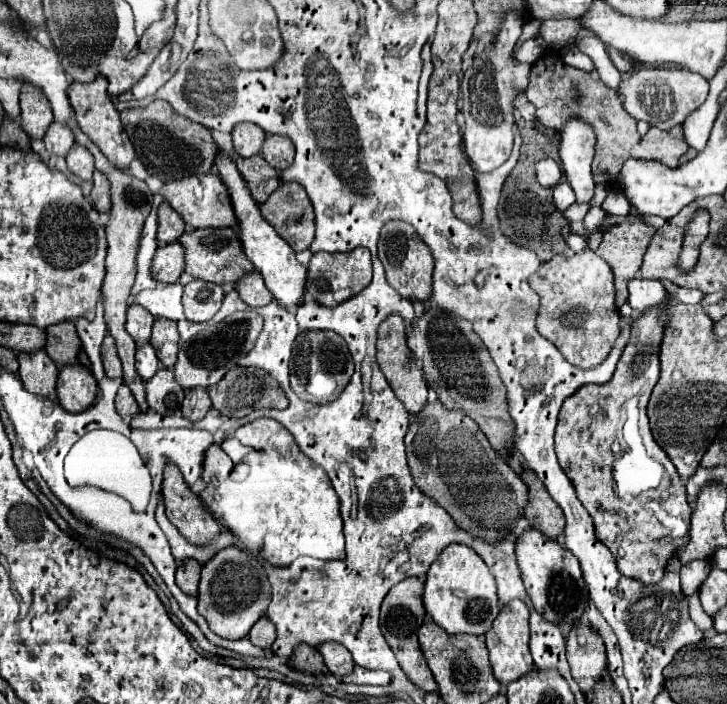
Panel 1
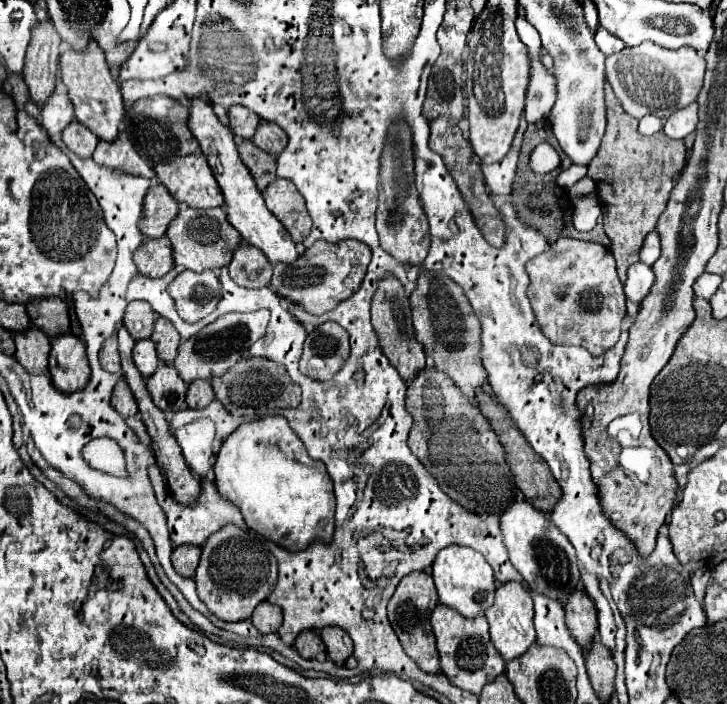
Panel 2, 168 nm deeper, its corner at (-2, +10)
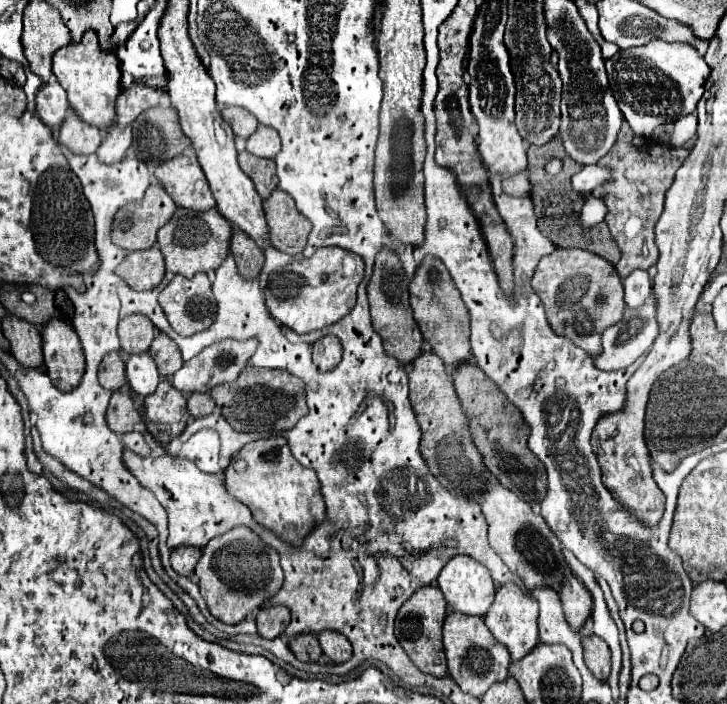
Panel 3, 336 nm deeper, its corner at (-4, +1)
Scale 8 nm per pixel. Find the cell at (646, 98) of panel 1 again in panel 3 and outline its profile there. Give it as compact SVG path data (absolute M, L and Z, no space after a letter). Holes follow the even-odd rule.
M652 39L642 47L618 51L606 59L606 71L624 119L638 137L646 139L652 135L654 127L672 125L678 117L690 115L710 77L710 67L692 45L668 43L662 39Z

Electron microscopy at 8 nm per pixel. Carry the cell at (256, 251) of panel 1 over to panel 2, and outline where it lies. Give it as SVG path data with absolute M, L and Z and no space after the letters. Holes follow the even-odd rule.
M192 100L192 108L190 108L190 130L196 136L196 140L200 142L200 148L214 172L214 178L218 180L222 194L224 194L224 202L226 202L226 214L228 214L228 222L232 222L232 226L242 234L242 238L250 244L256 246L264 252L264 256L272 262L272 264L292 264L296 262L296 258L300 256L294 248L294 242L290 238L290 234L286 232L286 228L282 226L282 222L266 208L264 198L260 194L260 190L254 184L254 178L250 174L250 170L242 164L238 150L236 150L236 142L234 142L234 134L230 128L226 128L224 124L220 124L220 120L216 118L216 114L212 112L212 108L208 106L206 100Z

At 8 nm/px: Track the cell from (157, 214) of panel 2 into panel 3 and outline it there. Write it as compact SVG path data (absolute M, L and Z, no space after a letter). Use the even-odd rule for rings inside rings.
M150 185L146 189L146 195L140 201L126 203L124 207L118 209L118 213L114 215L110 239L112 239L114 245L118 245L120 249L126 249L126 251L150 249L156 243L158 229L162 225L166 225L166 221L170 221L170 217L174 215L174 211L176 211L176 205L170 199L170 195L164 191L164 187L162 185Z

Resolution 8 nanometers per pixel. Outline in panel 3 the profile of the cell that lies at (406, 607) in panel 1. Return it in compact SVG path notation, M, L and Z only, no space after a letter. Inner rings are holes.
M422 587L418 589L398 611L394 631L396 637L402 645L402 649L408 653L412 663L428 675L434 677L444 677L446 675L446 655L444 655L444 645L442 645L442 623L448 613L446 599L438 587Z

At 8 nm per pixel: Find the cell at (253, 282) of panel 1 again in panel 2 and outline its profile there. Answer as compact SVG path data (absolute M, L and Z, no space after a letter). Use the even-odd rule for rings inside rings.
M242 242L228 266L232 280L244 288L264 288L272 280L272 264L254 246Z

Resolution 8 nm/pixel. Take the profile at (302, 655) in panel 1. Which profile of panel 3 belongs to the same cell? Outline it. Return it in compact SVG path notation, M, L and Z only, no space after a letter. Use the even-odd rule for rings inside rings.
M312 633L292 637L290 649L296 655L296 659L300 659L300 661L320 661L320 657L322 657L322 649L318 645L318 639Z

